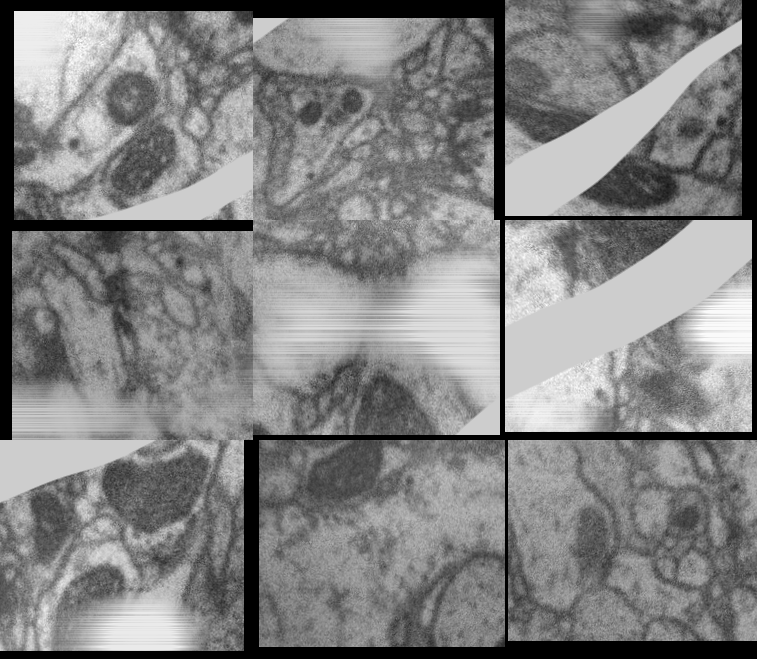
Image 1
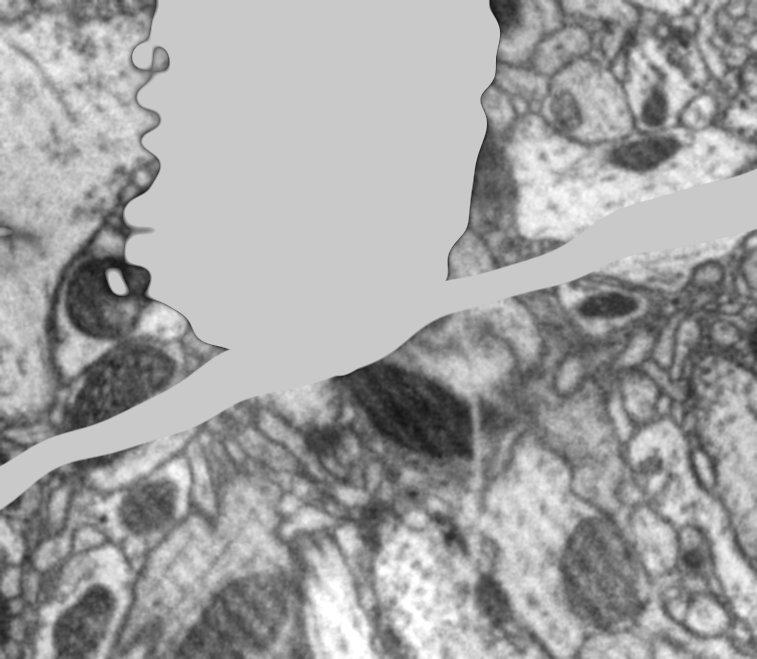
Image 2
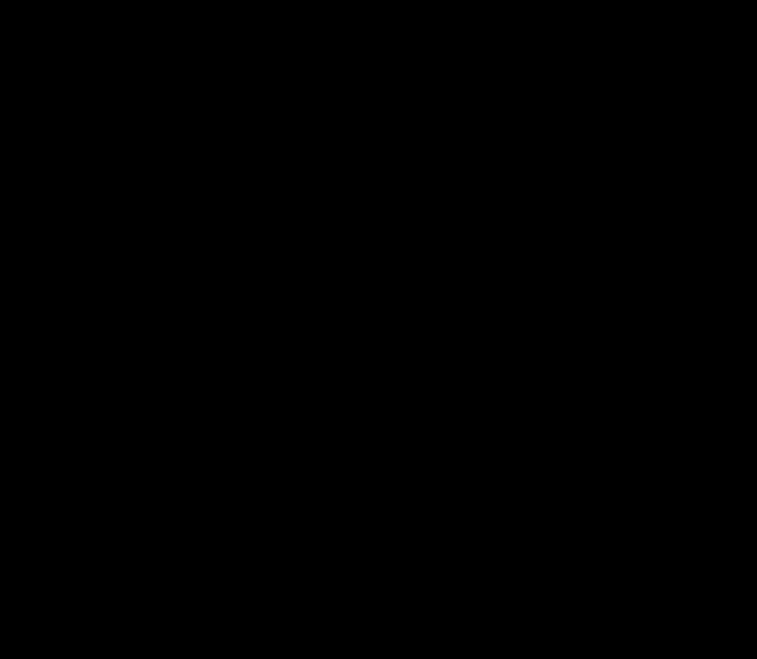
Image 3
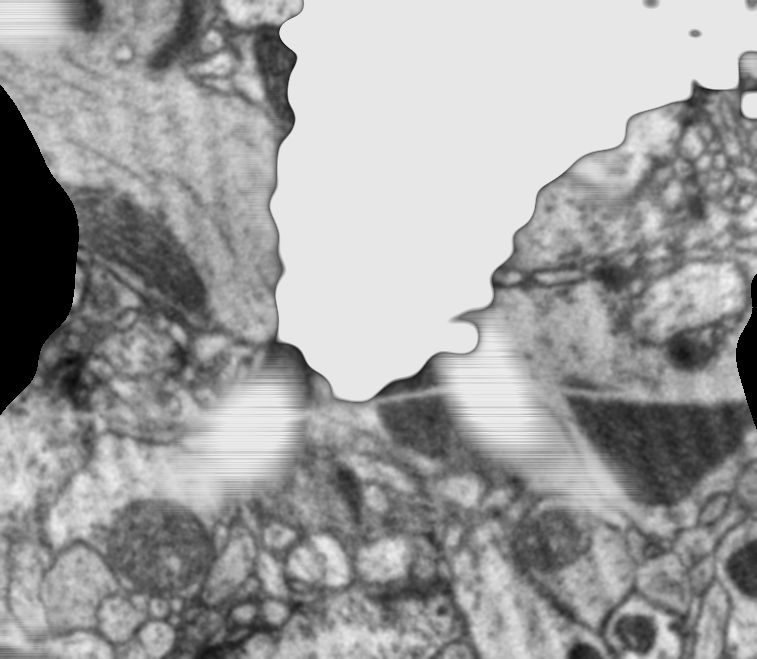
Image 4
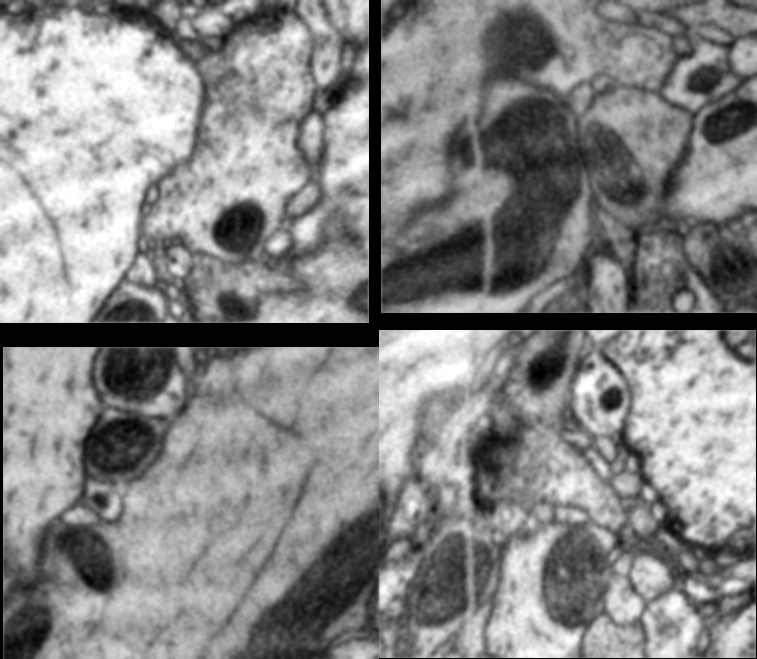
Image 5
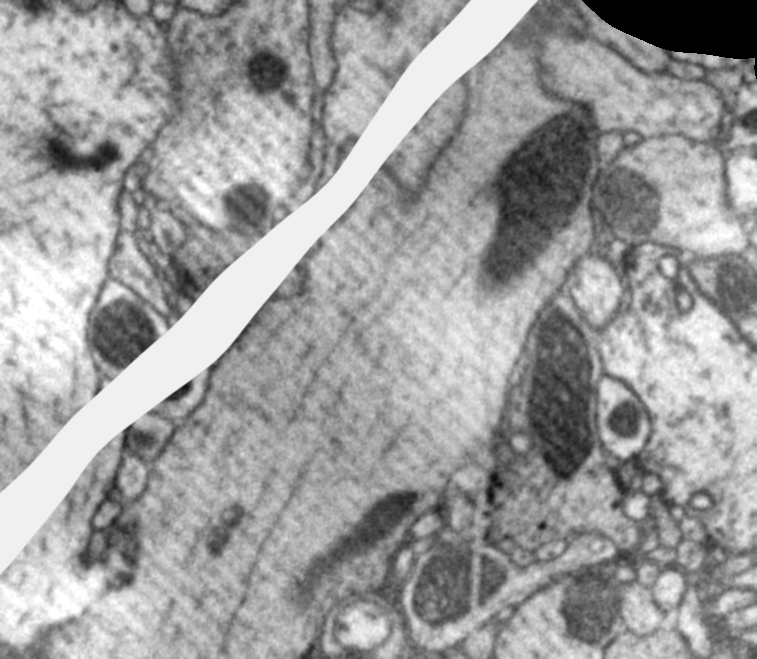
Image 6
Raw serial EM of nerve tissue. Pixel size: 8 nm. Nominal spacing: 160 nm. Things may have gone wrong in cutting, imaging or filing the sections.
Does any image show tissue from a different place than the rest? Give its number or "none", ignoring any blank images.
none

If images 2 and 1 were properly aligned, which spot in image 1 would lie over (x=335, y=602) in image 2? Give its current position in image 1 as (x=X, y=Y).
(x=104, y=387)

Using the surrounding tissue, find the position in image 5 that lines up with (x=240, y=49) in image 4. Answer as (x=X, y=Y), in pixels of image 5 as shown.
(x=87, y=495)

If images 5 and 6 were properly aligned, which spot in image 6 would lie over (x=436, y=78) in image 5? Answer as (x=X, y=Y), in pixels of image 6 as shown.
(x=442, y=110)

